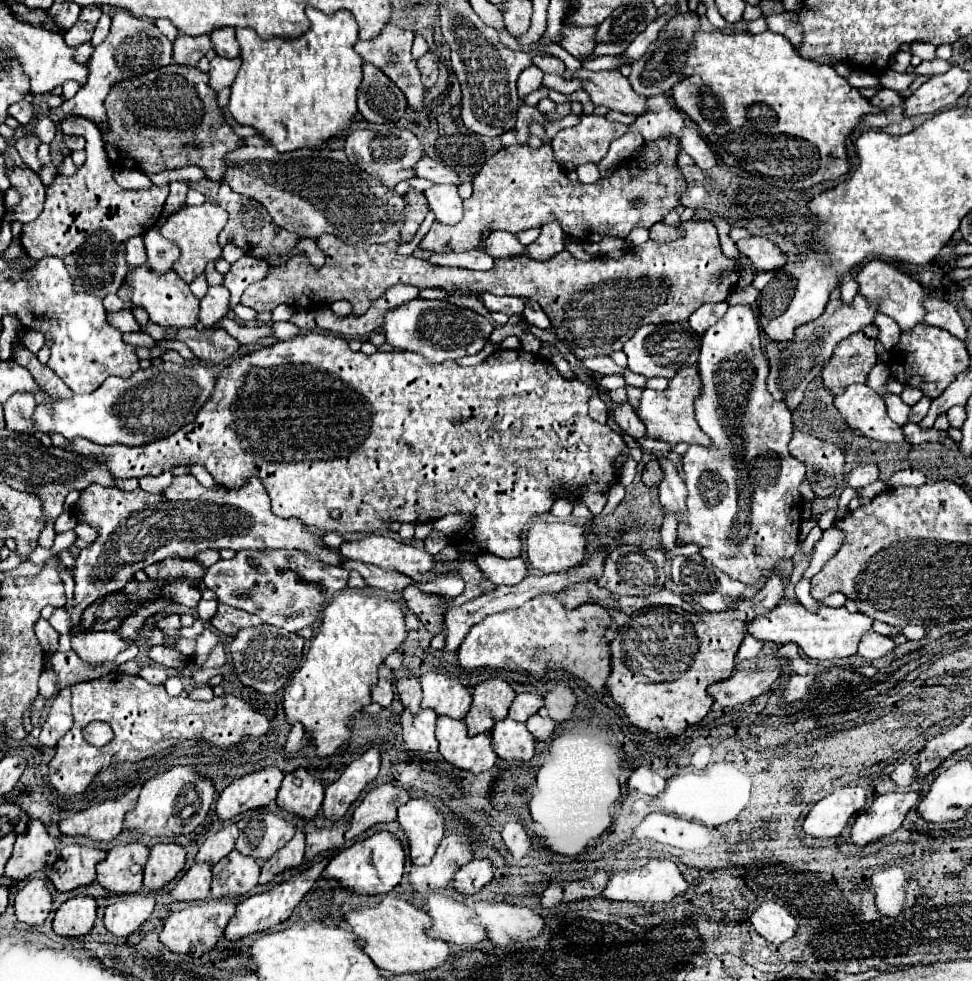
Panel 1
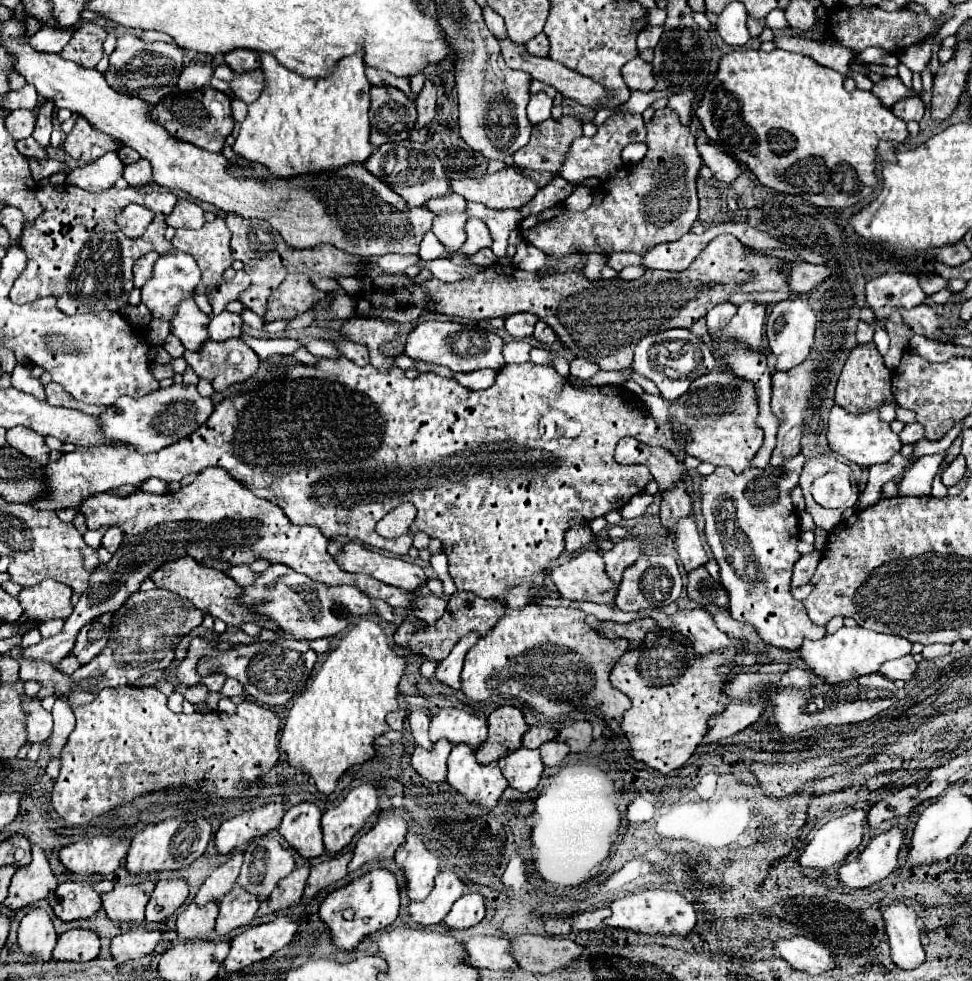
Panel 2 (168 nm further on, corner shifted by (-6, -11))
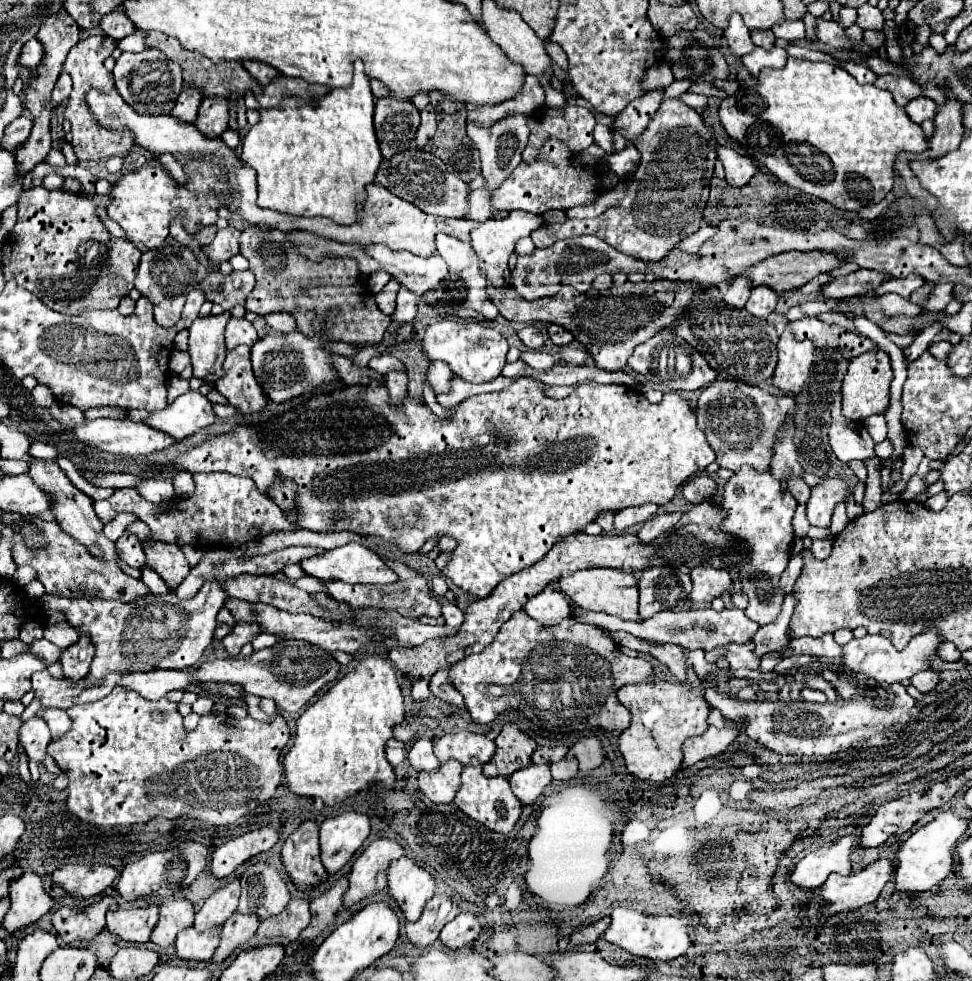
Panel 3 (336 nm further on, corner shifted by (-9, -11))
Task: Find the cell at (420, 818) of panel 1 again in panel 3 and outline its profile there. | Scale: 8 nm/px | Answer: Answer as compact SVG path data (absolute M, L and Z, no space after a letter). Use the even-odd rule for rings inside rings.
M401 857L389 865L387 891L397 901L407 921L417 921L425 903L435 893L435 881L429 871L417 867L409 857Z

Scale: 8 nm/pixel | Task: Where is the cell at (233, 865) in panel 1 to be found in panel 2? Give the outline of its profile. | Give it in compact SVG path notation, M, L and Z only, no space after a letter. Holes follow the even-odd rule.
M236 883L234 889L230 889L230 893L226 893L226 897L222 897L220 901L220 913L216 919L216 937L224 937L236 927L250 925L258 907L260 907L258 897L246 893Z

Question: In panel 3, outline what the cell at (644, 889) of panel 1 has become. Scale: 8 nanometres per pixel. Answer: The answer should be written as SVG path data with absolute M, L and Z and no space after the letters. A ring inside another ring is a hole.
M619 905L611 911L611 923L609 923L609 929L605 931L603 939L621 947L623 951L627 951L635 957L649 959L649 961L671 961L675 957L681 957L687 951L687 947L691 945L687 927L681 921L681 917L677 917L677 915L659 915L659 917L641 915L623 905Z

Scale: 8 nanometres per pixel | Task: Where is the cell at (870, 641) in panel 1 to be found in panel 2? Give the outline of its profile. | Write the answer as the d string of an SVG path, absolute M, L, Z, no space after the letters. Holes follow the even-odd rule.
M908 653L906 657L900 657L900 659L894 659L894 661L886 661L886 665L878 673L884 675L884 677L888 677L888 679L908 681L914 675L914 671L916 671L916 661Z

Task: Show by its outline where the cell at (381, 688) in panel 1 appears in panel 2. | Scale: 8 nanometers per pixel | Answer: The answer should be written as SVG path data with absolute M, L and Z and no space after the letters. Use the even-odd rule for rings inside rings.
M400 705L398 711L388 713L388 725L390 725L390 729L402 731L402 729L404 729L404 717L406 717L406 715L408 715L408 713L406 713L406 705Z

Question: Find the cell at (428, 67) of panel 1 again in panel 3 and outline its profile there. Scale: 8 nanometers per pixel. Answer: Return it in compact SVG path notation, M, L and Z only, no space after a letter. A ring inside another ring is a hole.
M429 105L427 109L423 109L421 113L421 125L417 129L417 149L423 149L425 143L435 135L435 129L437 129L437 123L435 123L435 111L433 111L433 105Z

